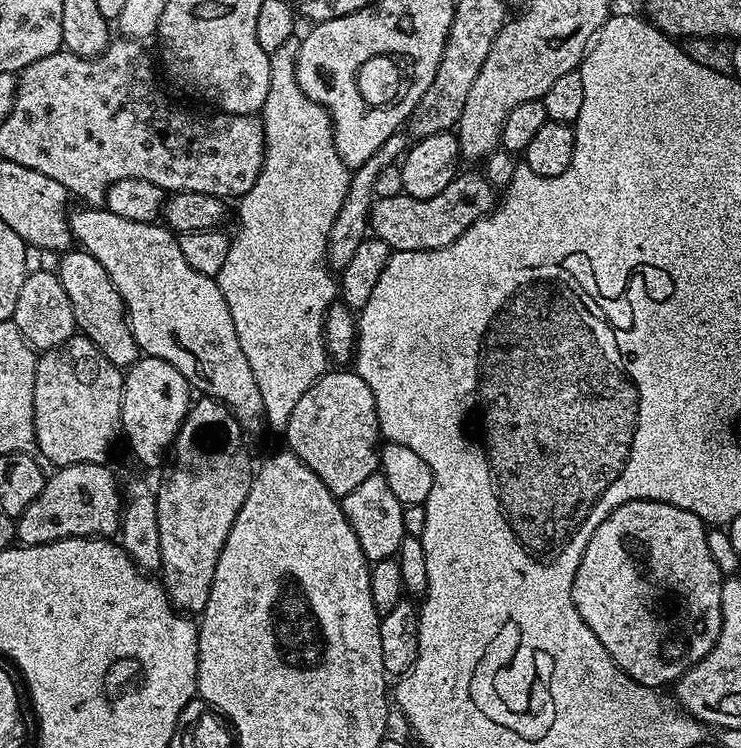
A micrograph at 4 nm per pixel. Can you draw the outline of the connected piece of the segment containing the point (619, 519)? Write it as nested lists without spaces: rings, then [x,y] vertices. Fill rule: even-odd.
[[[631,500],[615,508],[590,534],[574,574],[572,601],[582,614],[582,622],[594,630],[594,638],[606,646],[613,662],[640,684],[660,690],[663,684],[675,685],[716,645],[722,626],[724,581],[714,558],[710,558],[704,521],[673,504]]]

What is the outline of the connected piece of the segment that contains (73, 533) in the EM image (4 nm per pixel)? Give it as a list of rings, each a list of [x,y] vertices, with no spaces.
[[[66,464],[57,467],[45,479],[42,494],[22,510],[22,514],[15,517],[16,540],[23,547],[49,544],[55,540],[69,540],[70,538],[112,538],[120,530],[120,514],[122,511],[122,484],[116,481],[114,473],[104,464]]]

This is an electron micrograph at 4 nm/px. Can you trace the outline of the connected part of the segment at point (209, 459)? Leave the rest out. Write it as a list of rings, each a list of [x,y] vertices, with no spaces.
[[[211,398],[197,399],[189,407],[176,435],[176,441],[172,443],[170,459],[167,461],[168,473],[165,474],[160,488],[158,484],[155,489],[158,534],[162,541],[162,566],[159,575],[162,577],[168,599],[177,610],[185,614],[199,614],[204,611],[206,598],[210,598],[210,586],[214,582],[214,570],[218,570],[222,546],[226,546],[230,526],[234,526],[234,518],[238,510],[242,510],[246,494],[250,494],[254,463],[252,464],[251,458],[248,457],[244,439],[244,429],[224,403]]]

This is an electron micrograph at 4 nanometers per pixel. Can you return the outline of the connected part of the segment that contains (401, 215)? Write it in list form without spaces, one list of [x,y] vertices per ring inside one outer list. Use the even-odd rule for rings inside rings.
[[[461,171],[434,198],[391,196],[373,203],[370,232],[375,239],[386,242],[393,252],[425,252],[450,246],[475,220],[487,216],[497,203],[497,193],[492,193],[488,180],[476,172]]]

